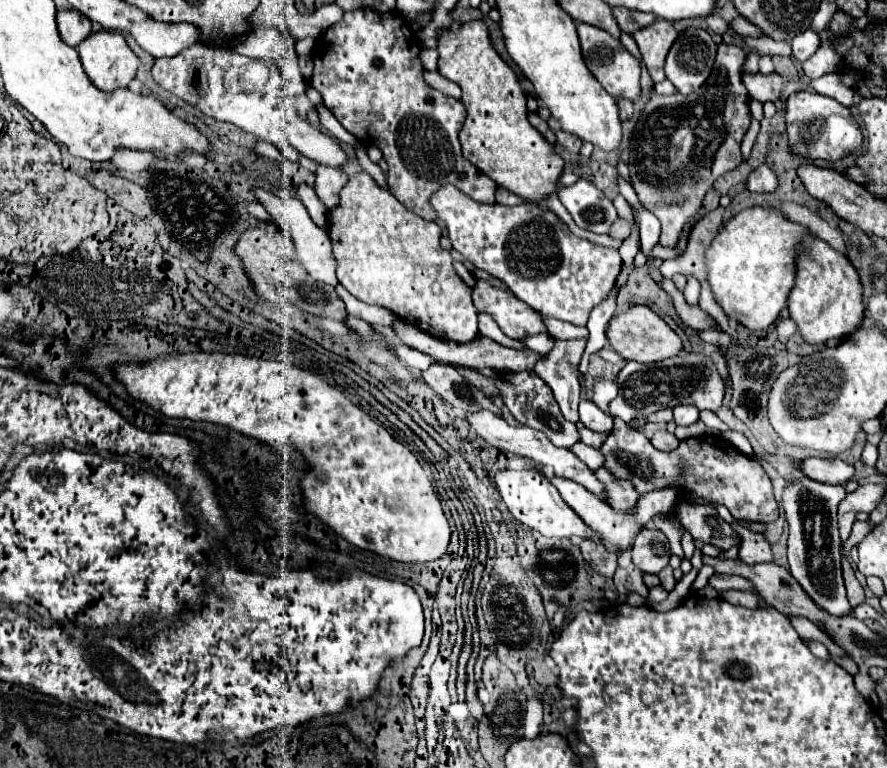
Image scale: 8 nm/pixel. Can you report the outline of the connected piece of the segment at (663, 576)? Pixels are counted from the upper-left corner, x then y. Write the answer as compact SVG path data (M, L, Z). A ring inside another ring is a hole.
M667 565L660 574L658 574L658 577L662 582L662 587L668 592L670 592L677 583L673 576L673 568L670 565Z

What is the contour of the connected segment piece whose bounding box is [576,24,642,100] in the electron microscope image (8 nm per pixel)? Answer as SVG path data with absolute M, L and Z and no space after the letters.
M578 24L578 36L580 36L580 44L582 44L582 56L586 66L590 68L590 72L598 78L598 82L606 88L608 94L622 96L628 100L634 100L636 96L640 96L640 60L636 56L632 56L618 38L610 36L606 30L588 26L588 24Z

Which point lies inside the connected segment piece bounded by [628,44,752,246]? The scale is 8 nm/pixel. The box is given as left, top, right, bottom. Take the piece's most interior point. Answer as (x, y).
(681, 144)

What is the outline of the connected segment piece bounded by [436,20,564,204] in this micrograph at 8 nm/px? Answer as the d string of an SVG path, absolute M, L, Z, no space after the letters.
M482 20L460 24L458 28L444 28L438 32L438 72L456 82L462 88L462 104L466 106L466 122L460 130L462 154L470 160L480 172L490 176L498 186L538 204L550 192L558 192L558 178L564 168L564 160L554 154L552 146L546 144L544 136L528 124L526 112L526 94L520 88L516 72L498 56L492 46L488 26Z

